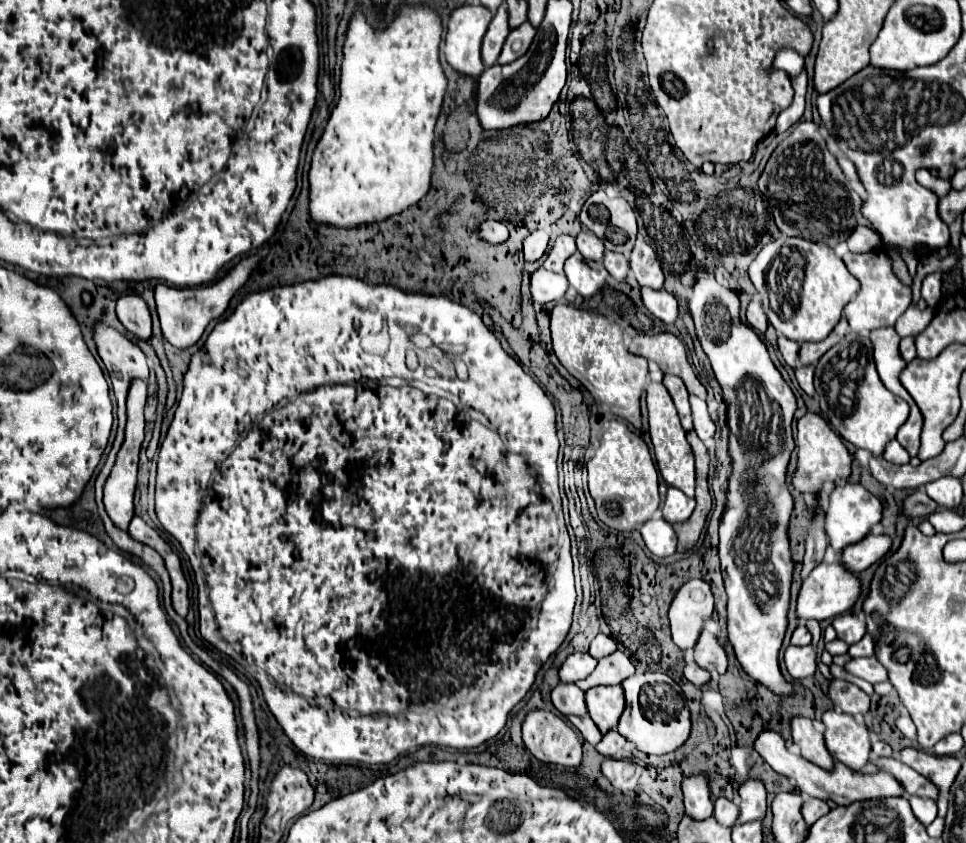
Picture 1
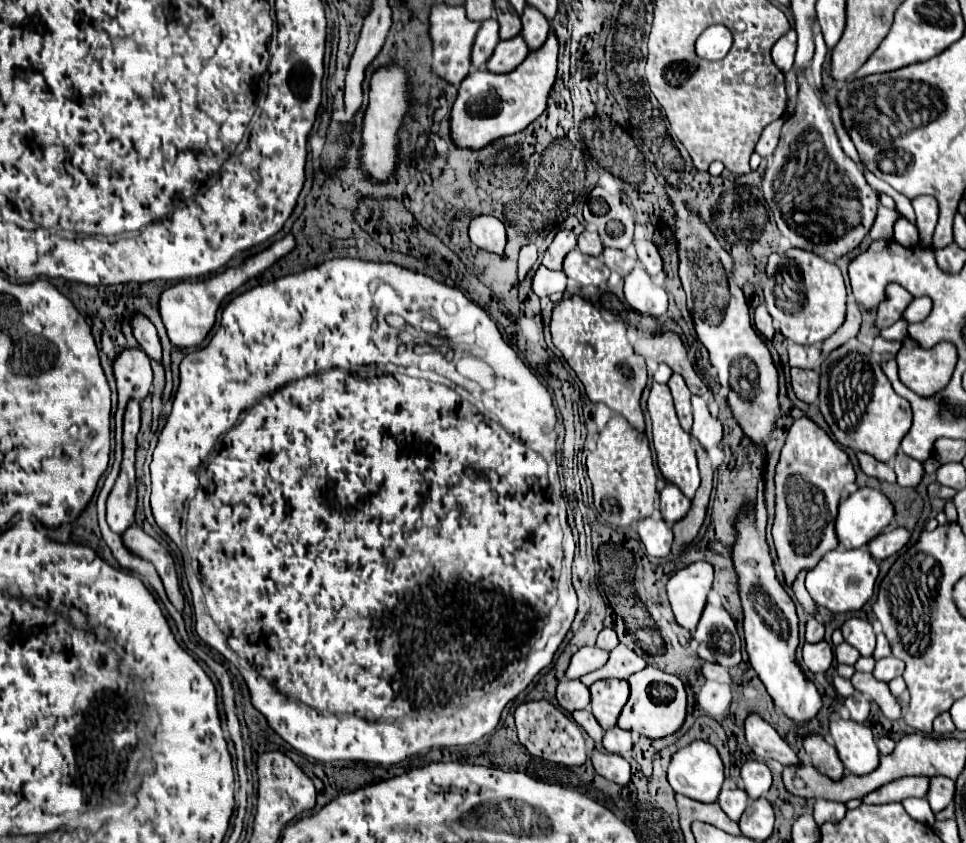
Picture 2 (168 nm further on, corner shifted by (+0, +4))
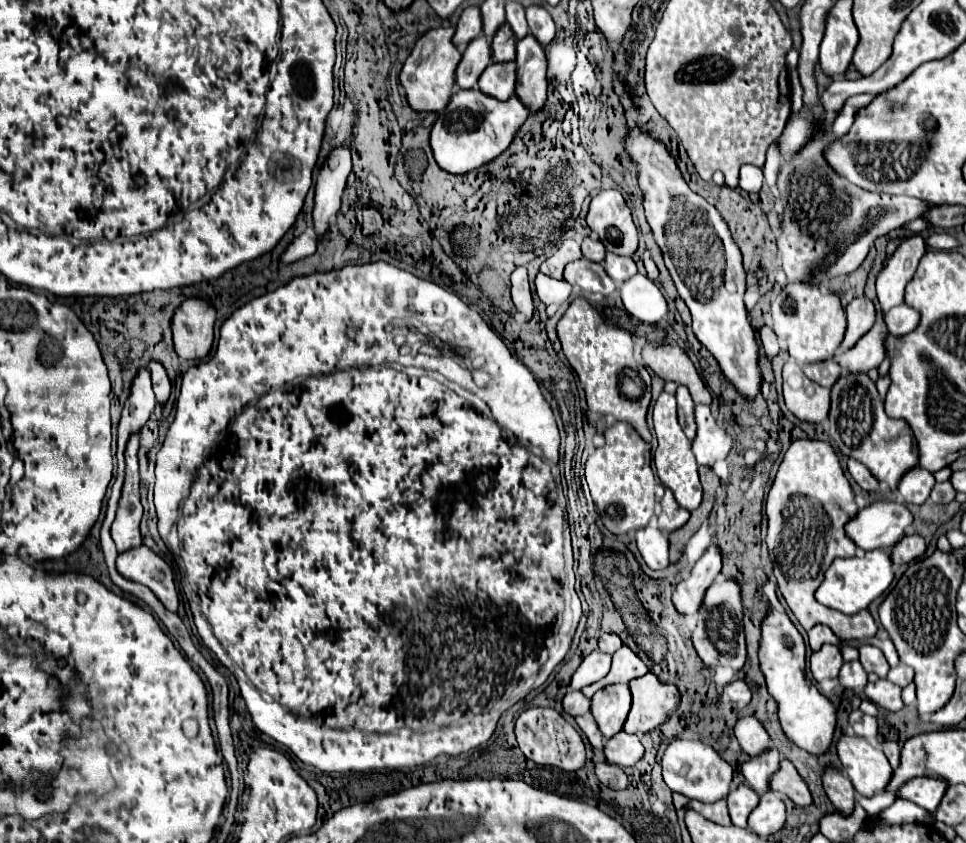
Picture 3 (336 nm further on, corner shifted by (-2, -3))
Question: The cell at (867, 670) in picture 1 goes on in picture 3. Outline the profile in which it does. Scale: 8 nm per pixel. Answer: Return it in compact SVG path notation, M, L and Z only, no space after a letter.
M900 663L898 667L890 669L890 673L888 673L888 681L896 683L896 685L900 685L900 687L906 687L906 685L910 685L910 683L914 681L914 671L912 671L912 667Z

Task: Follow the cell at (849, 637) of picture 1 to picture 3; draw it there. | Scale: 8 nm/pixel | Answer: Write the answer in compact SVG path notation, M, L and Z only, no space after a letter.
M862 645L858 651L860 651L860 663L862 663L862 667L868 673L876 673L880 679L884 679L888 669L890 669L888 661L884 659L884 653L878 647L872 647L872 645Z

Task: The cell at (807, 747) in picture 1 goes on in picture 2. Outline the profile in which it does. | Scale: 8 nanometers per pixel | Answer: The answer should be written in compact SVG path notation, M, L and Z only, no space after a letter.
M810 732L804 738L804 750L810 756L812 764L826 774L832 780L840 780L844 776L844 766L840 764L840 758L836 754L836 748L830 746L824 738L820 738L816 732Z

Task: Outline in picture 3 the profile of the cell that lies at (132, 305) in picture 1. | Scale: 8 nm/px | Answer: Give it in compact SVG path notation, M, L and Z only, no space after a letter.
M156 361L150 363L150 373L152 373L152 387L154 387L156 401L160 405L164 405L168 401L168 395L170 395L170 379L168 379L164 367Z

